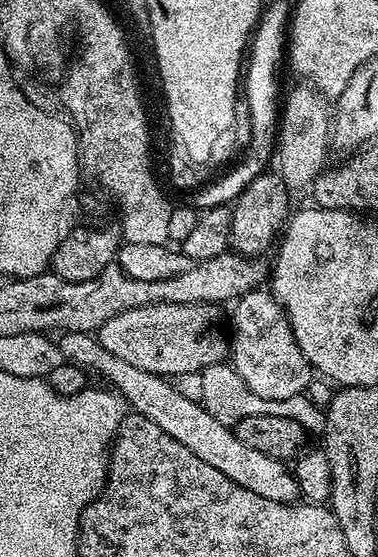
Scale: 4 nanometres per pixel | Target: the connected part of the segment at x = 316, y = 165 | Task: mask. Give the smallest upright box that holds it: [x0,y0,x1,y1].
[276,86,332,189]

